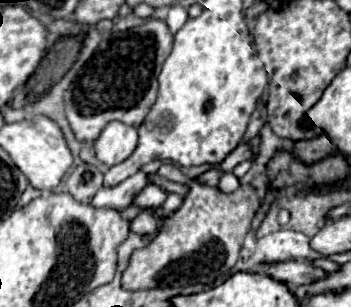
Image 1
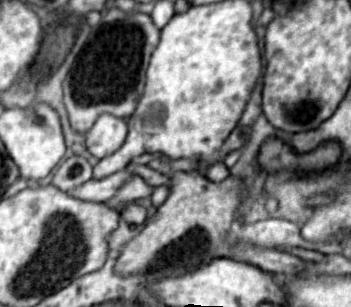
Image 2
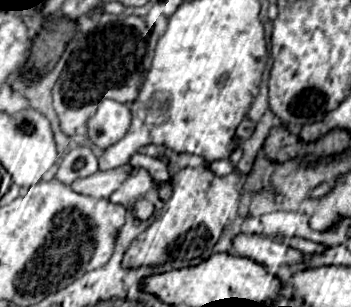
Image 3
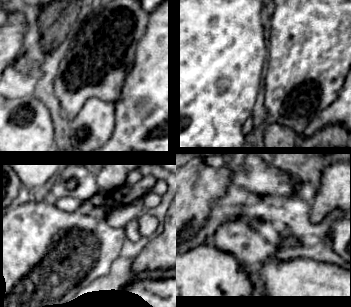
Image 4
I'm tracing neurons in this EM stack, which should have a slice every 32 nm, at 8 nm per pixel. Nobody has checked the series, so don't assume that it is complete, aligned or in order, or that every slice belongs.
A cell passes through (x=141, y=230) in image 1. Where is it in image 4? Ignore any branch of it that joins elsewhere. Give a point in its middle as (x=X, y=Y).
(x=148, y=225)

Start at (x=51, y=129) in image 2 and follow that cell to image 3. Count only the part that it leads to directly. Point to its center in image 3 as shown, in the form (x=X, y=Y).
(x=24, y=144)

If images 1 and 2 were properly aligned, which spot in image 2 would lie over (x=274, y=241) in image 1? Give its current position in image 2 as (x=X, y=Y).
(x=262, y=229)

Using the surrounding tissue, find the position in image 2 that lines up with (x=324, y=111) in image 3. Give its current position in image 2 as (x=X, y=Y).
(x=318, y=120)

